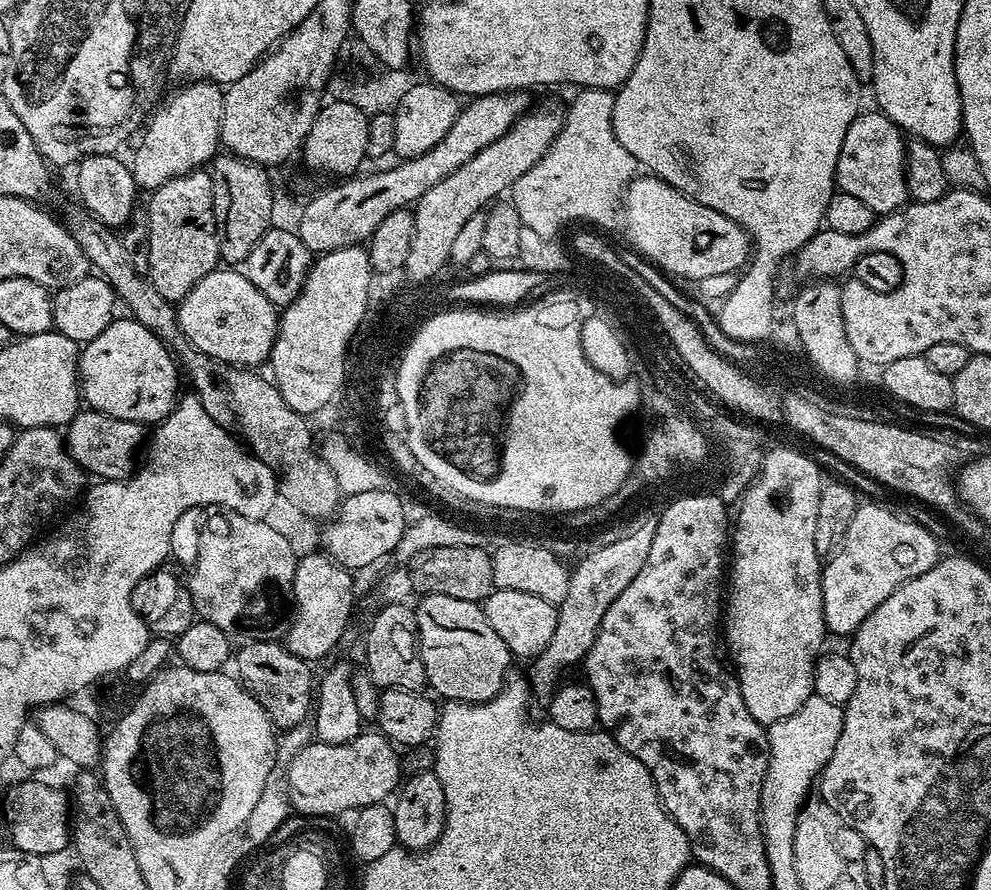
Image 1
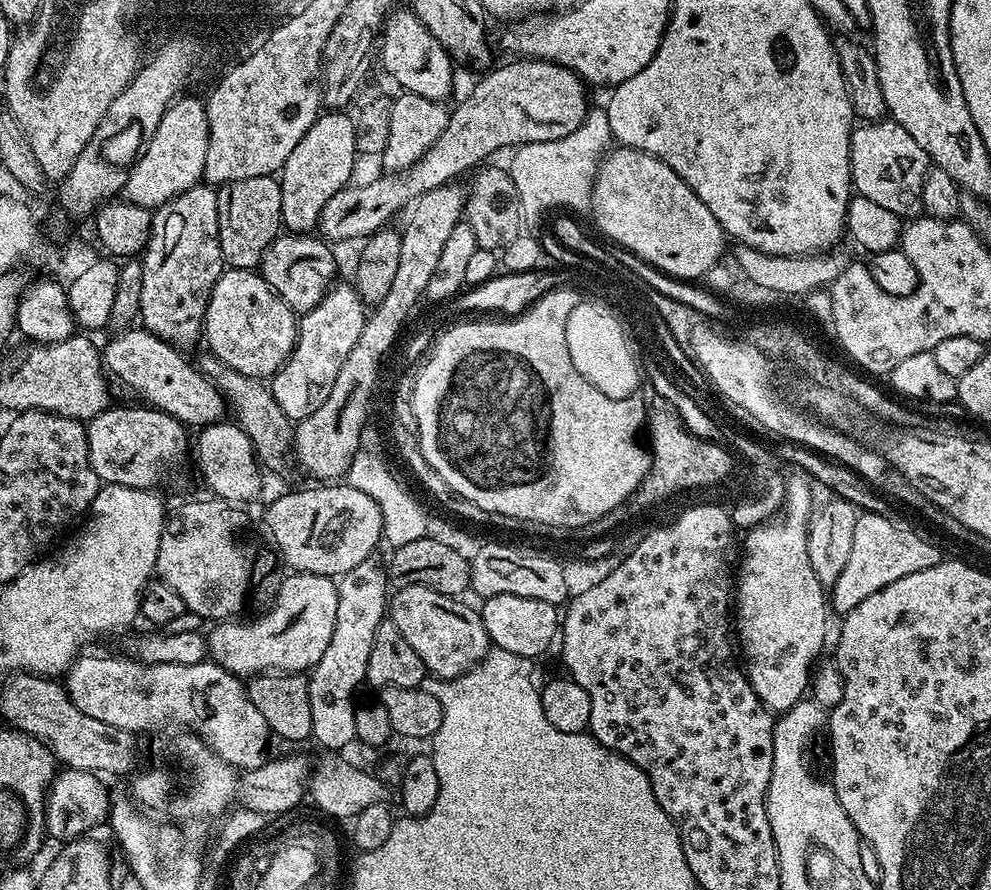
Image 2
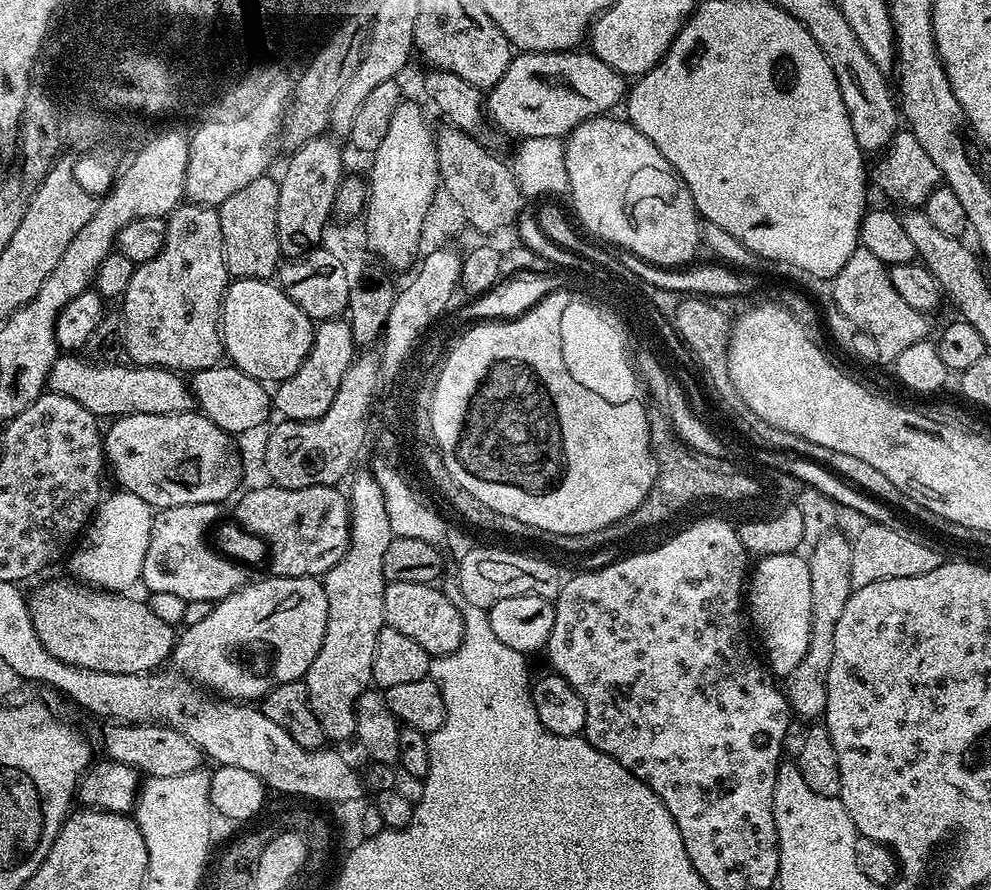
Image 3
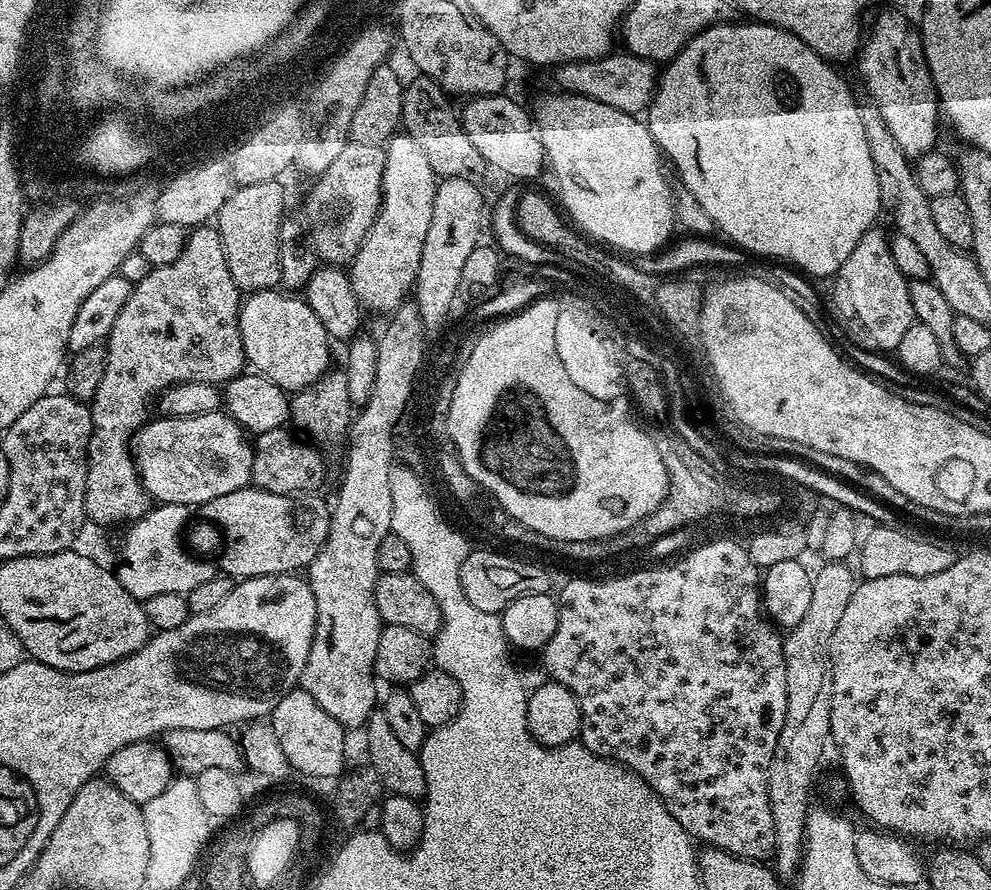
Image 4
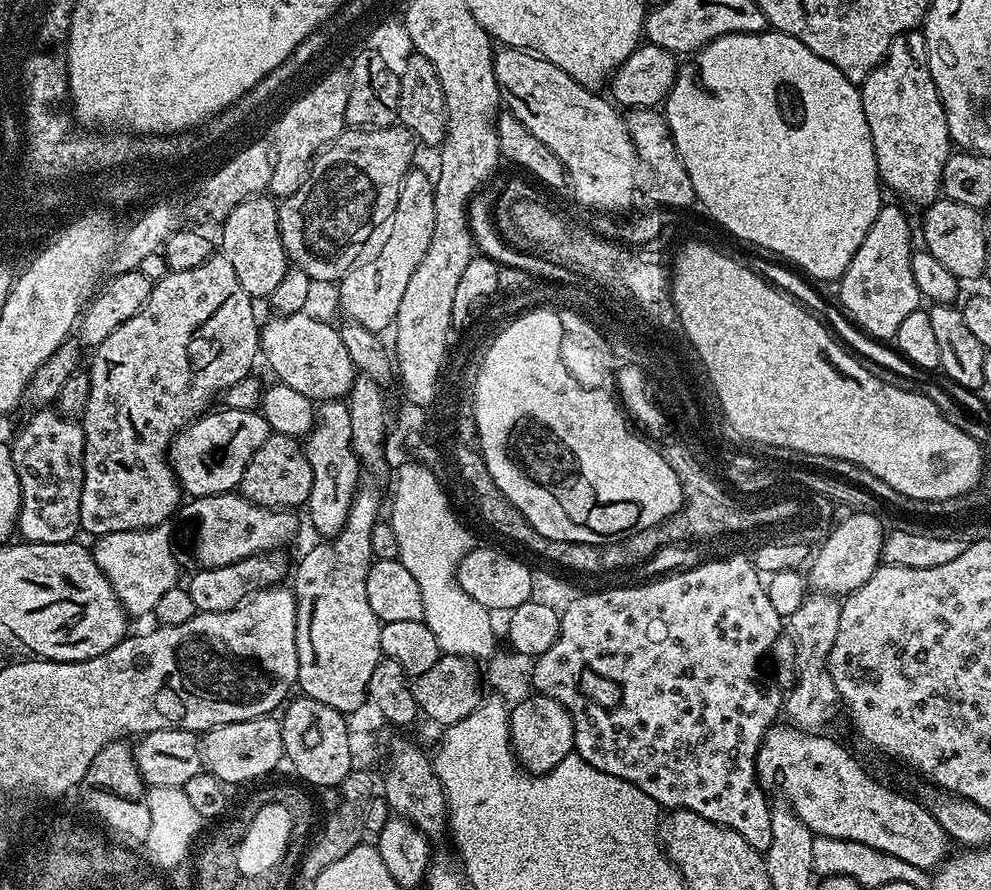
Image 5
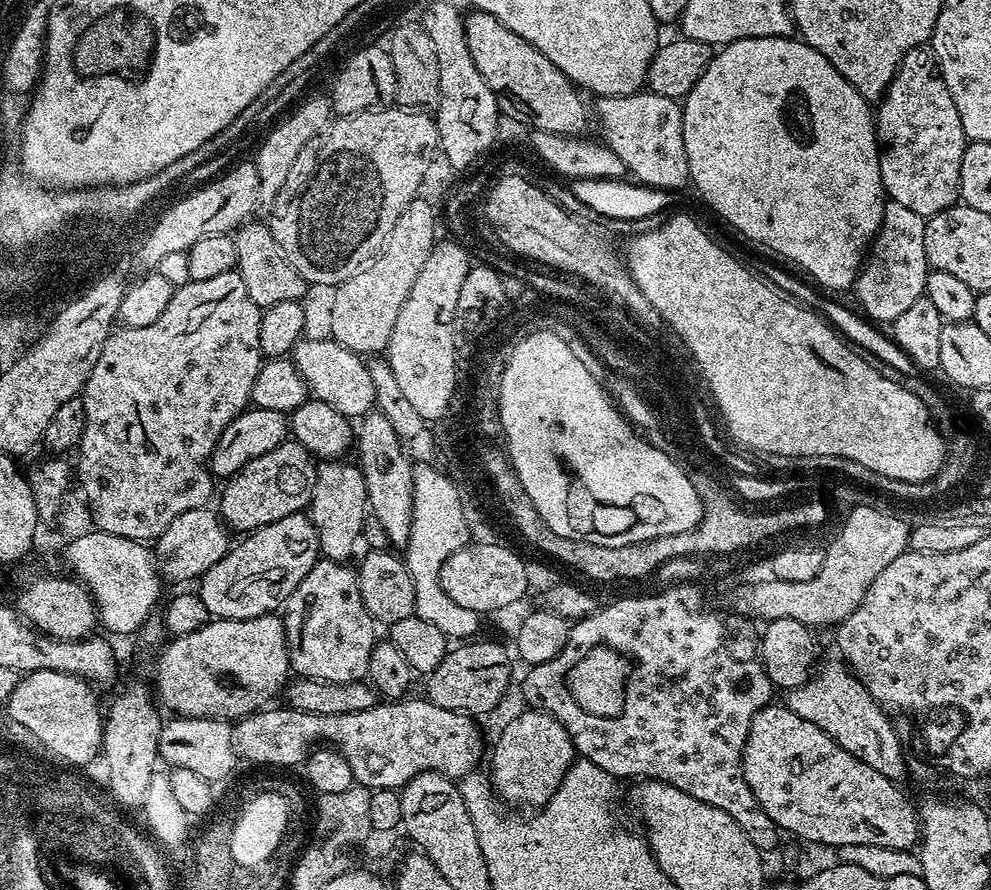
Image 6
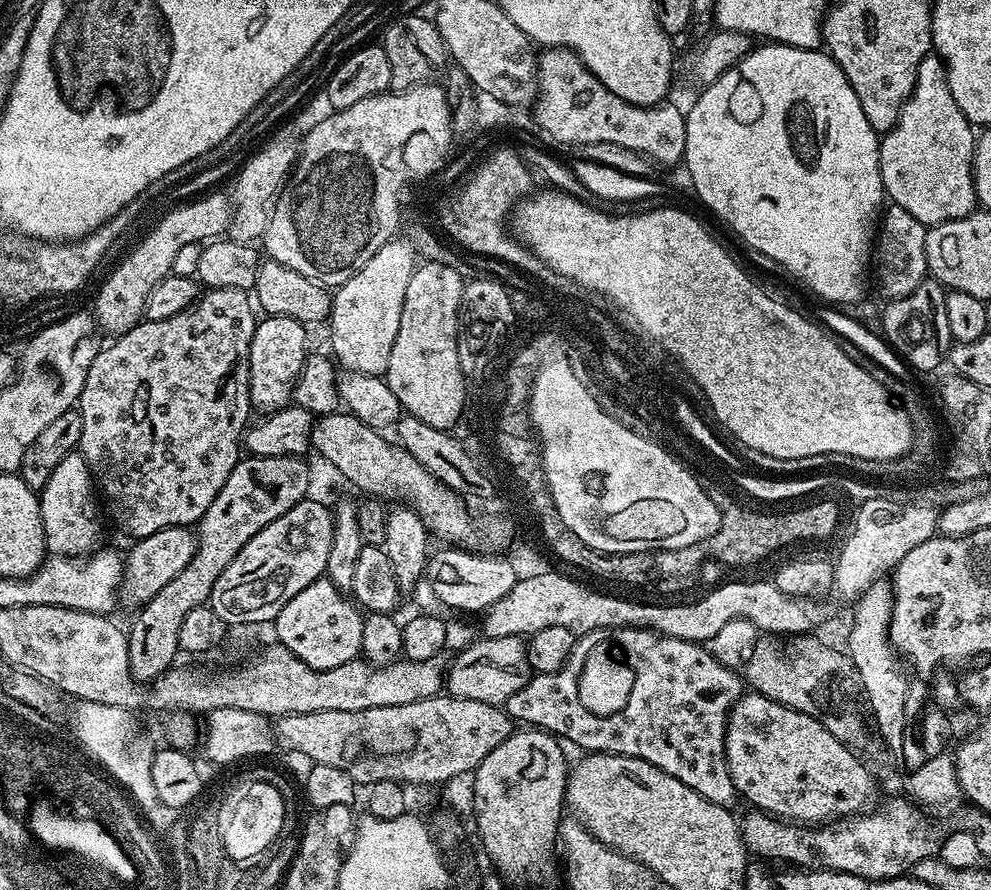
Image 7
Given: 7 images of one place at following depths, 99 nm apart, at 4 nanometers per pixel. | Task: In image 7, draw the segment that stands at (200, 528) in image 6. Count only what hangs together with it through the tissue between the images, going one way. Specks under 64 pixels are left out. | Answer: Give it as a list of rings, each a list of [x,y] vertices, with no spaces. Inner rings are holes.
[[[170,526],[166,530],[158,530],[158,534],[139,537],[133,544],[136,545],[129,550],[128,556],[126,552],[123,557],[122,604],[131,610],[139,610],[146,602],[150,602],[150,598],[154,598],[154,594],[158,594],[158,590],[162,590],[162,586],[167,586],[177,574],[186,570],[186,566],[190,566],[190,558],[194,558],[196,553],[196,532],[188,526]]]

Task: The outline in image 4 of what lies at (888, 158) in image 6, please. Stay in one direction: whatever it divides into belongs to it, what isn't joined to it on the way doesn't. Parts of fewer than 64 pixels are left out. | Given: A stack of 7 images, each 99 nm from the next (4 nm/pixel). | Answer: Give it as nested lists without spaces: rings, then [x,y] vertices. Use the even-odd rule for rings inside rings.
[[[880,12],[876,21],[867,29],[862,40],[862,47],[858,53],[860,60],[860,76],[864,79],[864,88],[868,91],[871,103],[882,114],[882,122],[890,134],[897,139],[898,146],[909,158],[919,158],[937,147],[936,131],[942,122],[942,112],[938,107],[936,89],[932,87],[932,75],[928,69],[928,57],[924,54],[924,41],[920,29],[915,23],[908,24],[908,20],[900,12]]]

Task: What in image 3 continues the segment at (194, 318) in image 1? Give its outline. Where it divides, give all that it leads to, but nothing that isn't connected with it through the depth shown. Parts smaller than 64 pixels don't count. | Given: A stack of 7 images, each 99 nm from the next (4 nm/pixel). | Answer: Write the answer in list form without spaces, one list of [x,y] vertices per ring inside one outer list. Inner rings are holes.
[[[233,279],[224,292],[220,331],[227,359],[261,382],[290,379],[310,354],[315,338],[314,321],[272,280]]]

